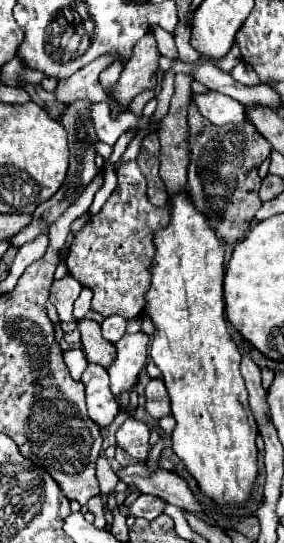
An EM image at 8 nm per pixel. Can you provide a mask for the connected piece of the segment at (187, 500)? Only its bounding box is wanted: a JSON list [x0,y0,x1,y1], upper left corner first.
[117,464,199,512]

